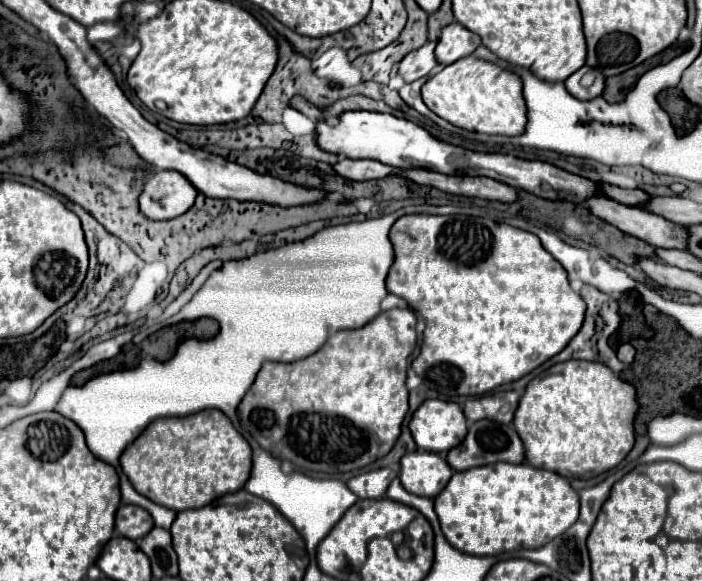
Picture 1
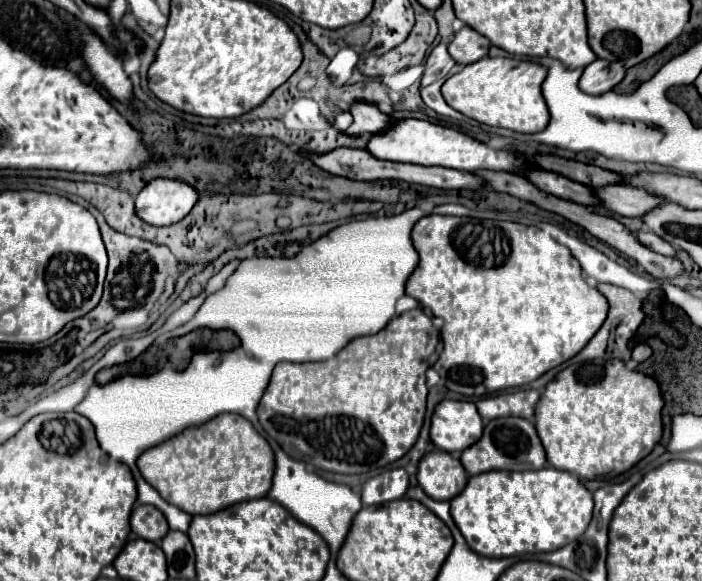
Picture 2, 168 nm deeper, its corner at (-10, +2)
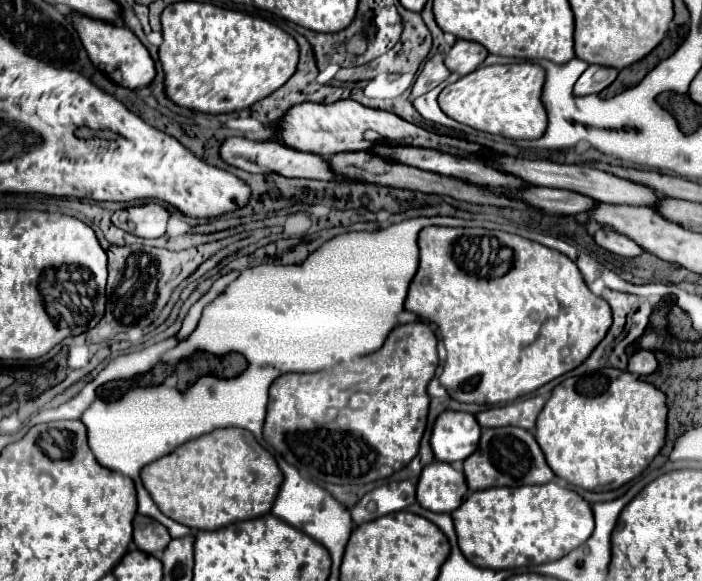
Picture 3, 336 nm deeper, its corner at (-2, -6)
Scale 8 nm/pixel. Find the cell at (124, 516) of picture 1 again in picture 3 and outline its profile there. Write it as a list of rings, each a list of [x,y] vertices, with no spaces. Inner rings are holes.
[[[136,515],[132,525],[134,525],[134,543],[138,545],[140,551],[152,555],[160,555],[164,551],[164,547],[170,541],[168,529],[164,525],[146,515]]]

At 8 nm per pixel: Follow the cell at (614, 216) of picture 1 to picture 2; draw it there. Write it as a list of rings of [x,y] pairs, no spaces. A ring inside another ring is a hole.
[[[532,169],[532,173],[528,173],[526,177],[528,181],[532,181],[532,185],[536,185],[540,191],[556,195],[560,199],[570,199],[588,207],[596,207],[596,197],[592,195],[592,189],[588,189],[582,183],[576,183],[564,175],[552,173],[552,171],[542,171],[542,169]]]

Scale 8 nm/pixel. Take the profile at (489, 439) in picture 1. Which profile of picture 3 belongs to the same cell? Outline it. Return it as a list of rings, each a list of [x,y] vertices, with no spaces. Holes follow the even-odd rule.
[[[500,427],[500,429],[484,429],[478,449],[464,461],[464,477],[470,491],[488,489],[494,485],[520,487],[534,483],[548,483],[554,479],[552,469],[546,465],[544,453],[538,447],[532,431],[520,427]]]

